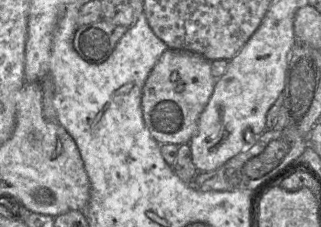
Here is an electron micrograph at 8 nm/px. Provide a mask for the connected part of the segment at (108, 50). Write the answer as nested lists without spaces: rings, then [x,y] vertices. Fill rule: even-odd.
[[[100,20],[77,28],[73,47],[90,63],[102,63],[114,50],[118,41],[129,27],[114,25]]]

